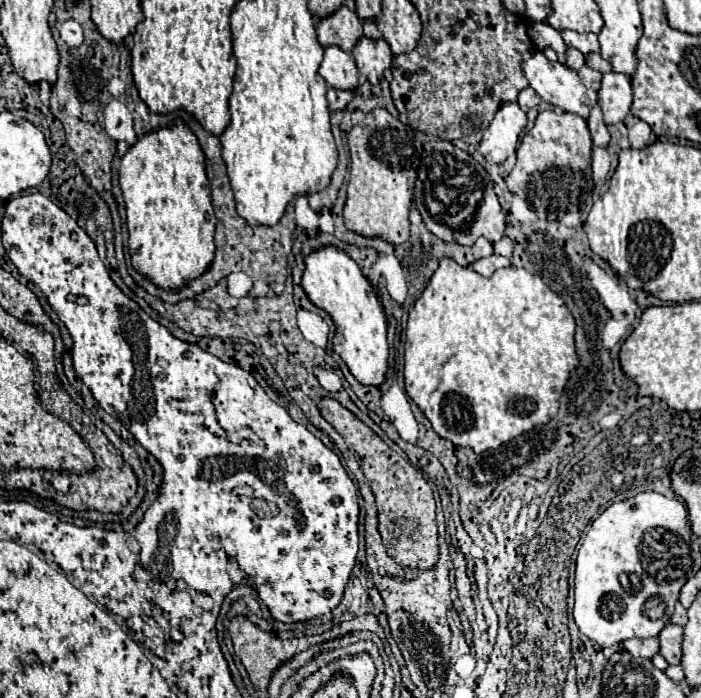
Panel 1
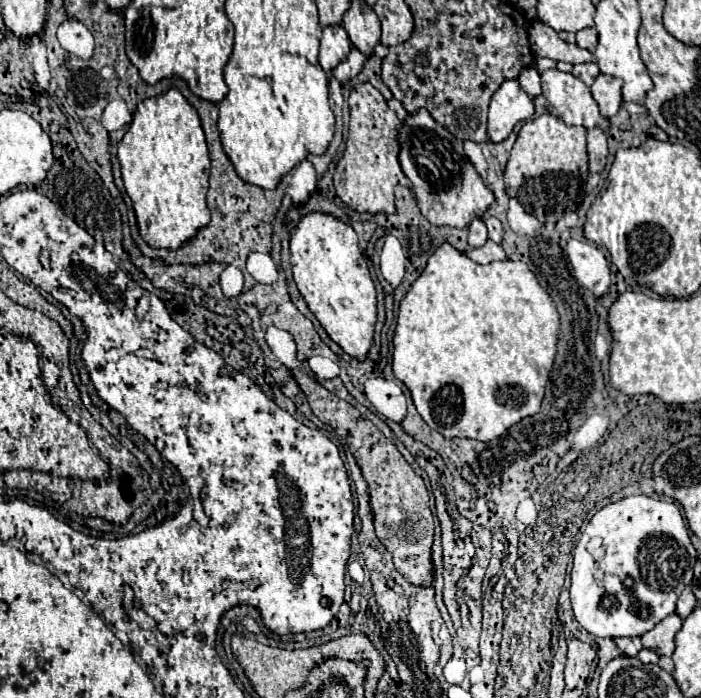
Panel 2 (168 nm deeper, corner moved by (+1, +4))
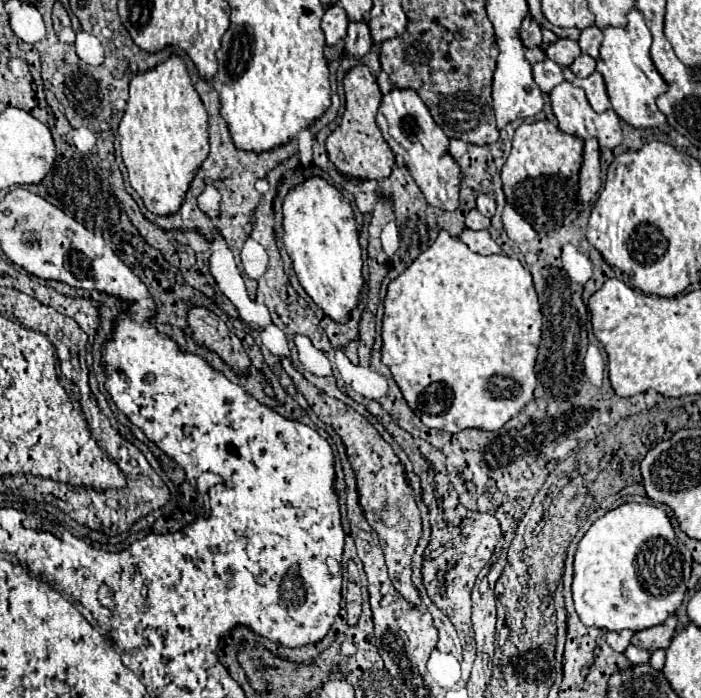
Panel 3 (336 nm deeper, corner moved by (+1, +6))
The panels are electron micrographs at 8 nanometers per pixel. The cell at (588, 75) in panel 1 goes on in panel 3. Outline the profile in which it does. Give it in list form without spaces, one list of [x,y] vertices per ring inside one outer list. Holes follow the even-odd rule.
[[[582,53],[580,57],[576,57],[576,61],[570,65],[570,69],[576,77],[588,77],[590,73],[596,71],[596,61],[590,55]]]

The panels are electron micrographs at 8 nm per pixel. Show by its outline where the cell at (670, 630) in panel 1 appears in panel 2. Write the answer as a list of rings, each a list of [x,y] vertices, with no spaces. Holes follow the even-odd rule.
[[[676,613],[668,615],[652,631],[642,635],[642,643],[646,649],[656,651],[658,655],[670,657],[674,651],[674,635],[680,631],[680,627],[682,627],[682,619]]]

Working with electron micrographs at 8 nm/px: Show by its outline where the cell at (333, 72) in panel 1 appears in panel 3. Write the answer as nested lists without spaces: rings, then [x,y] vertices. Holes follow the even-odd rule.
[[[340,3],[328,5],[322,17],[322,31],[326,35],[326,45],[340,43],[340,39],[346,37],[346,27],[348,27],[348,17],[344,13],[344,7]]]

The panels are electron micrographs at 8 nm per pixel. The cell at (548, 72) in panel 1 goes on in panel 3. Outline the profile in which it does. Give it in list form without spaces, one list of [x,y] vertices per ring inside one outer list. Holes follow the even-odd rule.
[[[564,81],[564,83],[554,87],[554,91],[550,93],[550,99],[552,99],[554,115],[556,115],[556,119],[560,123],[560,129],[564,133],[576,135],[582,141],[594,137],[594,139],[598,139],[600,149],[614,149],[614,147],[618,147],[622,143],[622,129],[620,129],[618,115],[612,109],[606,109],[604,113],[596,113],[588,105],[588,99],[586,99],[586,95],[584,95],[584,91],[580,87],[574,87],[572,83]]]

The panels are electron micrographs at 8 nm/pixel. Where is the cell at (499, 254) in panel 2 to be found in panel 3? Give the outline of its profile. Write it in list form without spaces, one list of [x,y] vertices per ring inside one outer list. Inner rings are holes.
[[[464,229],[464,233],[460,235],[460,239],[478,255],[496,255],[502,253],[502,249],[498,247],[498,243],[490,237],[490,233],[486,229],[482,231],[470,231]]]

